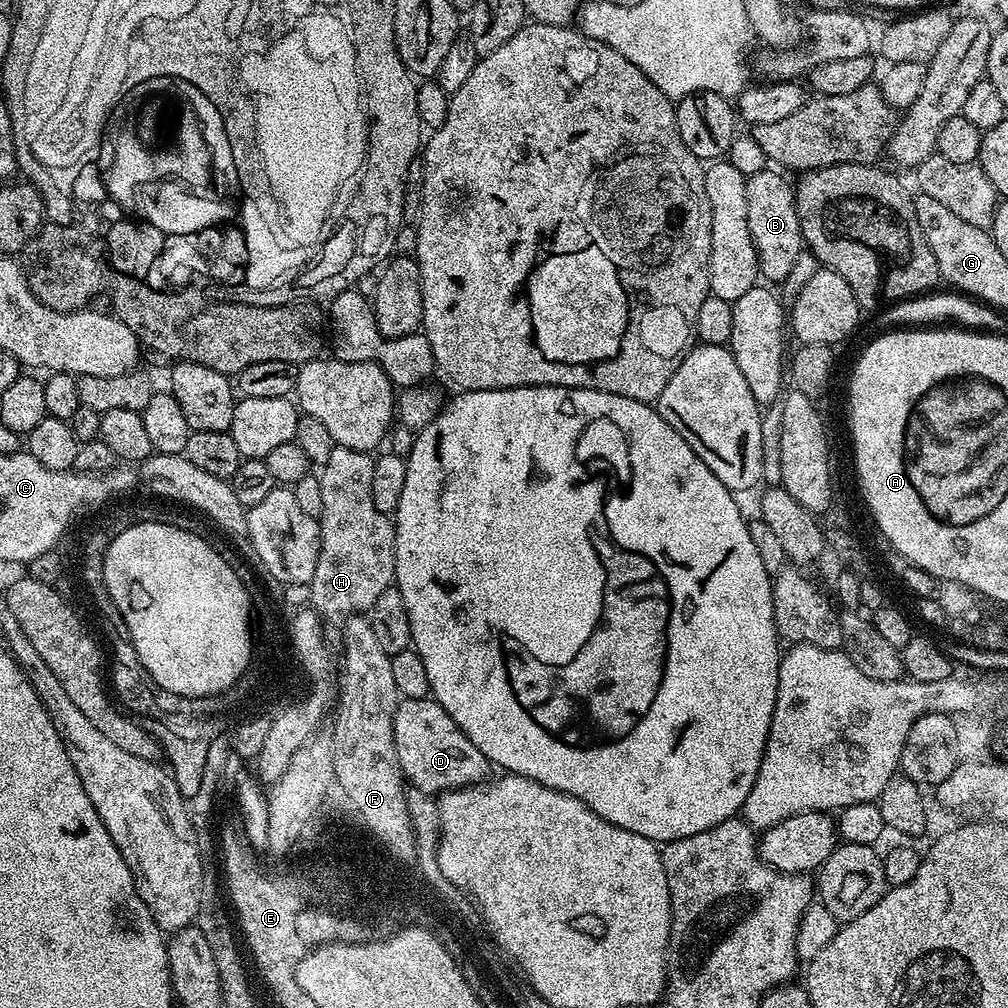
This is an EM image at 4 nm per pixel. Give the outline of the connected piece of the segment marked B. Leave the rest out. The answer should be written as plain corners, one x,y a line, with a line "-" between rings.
769,166
748,177
746,182
746,222
750,226
750,238
754,238
760,276
775,282
787,278
798,254
806,248
798,222
796,189
791,183
788,185
787,178
783,171

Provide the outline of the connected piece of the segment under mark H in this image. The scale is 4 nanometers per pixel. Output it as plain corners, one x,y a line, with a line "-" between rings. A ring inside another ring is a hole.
336,447
319,469
322,486
322,514
320,522
320,549
318,562
314,566
314,578
306,592
312,601
311,609
320,616
325,625
343,625
357,614
367,613
382,594
382,590
393,587
396,575
396,525
393,517
374,506
374,494
370,494
370,482
374,480
376,461
373,453

